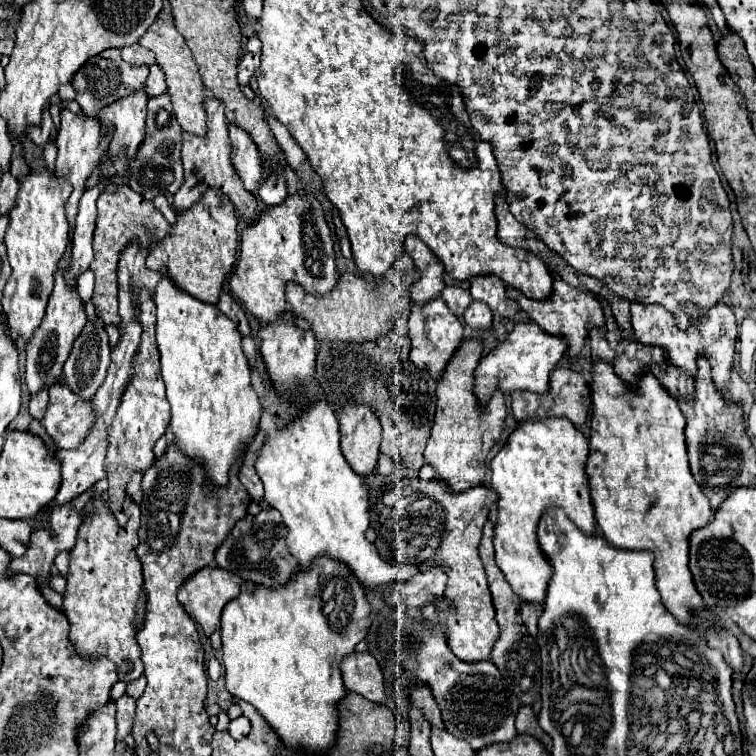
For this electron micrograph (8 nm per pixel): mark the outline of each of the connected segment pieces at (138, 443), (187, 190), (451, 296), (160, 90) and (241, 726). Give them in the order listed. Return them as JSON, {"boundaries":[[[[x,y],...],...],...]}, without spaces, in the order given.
{"boundaries":[[[[147,290],[139,294],[139,320],[143,324],[143,336],[139,354],[135,356],[135,376],[123,392],[121,406],[109,428],[109,452],[107,452],[107,480],[109,480],[109,508],[113,510],[119,526],[127,524],[123,514],[123,502],[127,498],[125,488],[135,472],[145,472],[153,462],[153,446],[165,434],[171,418],[171,408],[165,398],[165,384],[159,370],[159,348],[155,346],[155,302]]],[[[207,98],[205,100],[205,110],[207,110],[207,136],[199,138],[195,134],[183,134],[183,168],[185,168],[185,180],[181,184],[181,188],[175,192],[175,200],[173,200],[173,208],[175,212],[183,212],[187,208],[191,208],[195,204],[195,200],[199,200],[203,196],[205,190],[209,188],[219,188],[219,192],[223,196],[227,196],[233,206],[237,208],[239,216],[247,222],[253,224],[255,222],[255,210],[257,210],[257,200],[251,192],[247,192],[239,180],[239,176],[235,174],[235,168],[231,164],[231,144],[229,144],[229,132],[227,132],[227,120],[223,116],[223,104],[217,98]]],[[[451,286],[443,290],[441,298],[443,298],[443,300],[445,300],[445,304],[449,306],[449,310],[451,310],[455,316],[459,316],[459,318],[465,314],[467,306],[473,302],[473,298],[471,298],[471,294],[469,294],[467,290],[451,288]]],[[[157,64],[149,66],[149,70],[151,70],[151,74],[147,78],[147,94],[149,94],[149,98],[165,94],[167,86],[165,86],[165,74],[163,74],[163,70],[159,70]]],[[[243,716],[235,718],[235,720],[229,724],[229,734],[231,734],[233,738],[245,738],[249,732],[251,732],[251,724],[249,724],[249,720],[243,718]]]]}

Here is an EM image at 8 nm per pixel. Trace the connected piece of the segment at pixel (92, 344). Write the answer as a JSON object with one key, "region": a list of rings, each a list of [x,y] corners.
{"region":[[[95,316],[85,324],[63,366],[63,374],[71,390],[75,390],[85,400],[91,400],[105,380],[109,354],[111,348],[105,322]]]}

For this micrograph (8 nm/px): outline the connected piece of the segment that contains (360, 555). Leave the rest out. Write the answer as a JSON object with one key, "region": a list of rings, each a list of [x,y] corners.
{"region":[[[325,402],[299,414],[297,420],[265,442],[255,468],[265,484],[267,502],[281,512],[289,528],[287,546],[303,570],[309,570],[315,558],[329,556],[349,566],[363,588],[377,590],[385,598],[393,592],[395,582],[407,582],[419,574],[417,566],[389,564],[379,556],[377,546],[365,538],[369,528],[369,486],[343,458],[339,422]]]}

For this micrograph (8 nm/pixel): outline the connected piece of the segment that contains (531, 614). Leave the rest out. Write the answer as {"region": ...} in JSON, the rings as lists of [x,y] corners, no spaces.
{"region":[[[523,604],[521,606],[521,620],[527,626],[529,634],[535,638],[539,634],[539,616],[541,616],[541,604]]]}

